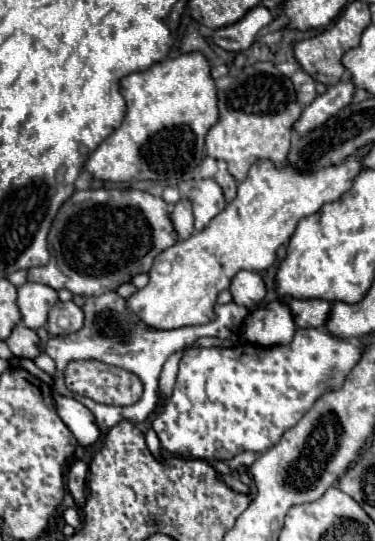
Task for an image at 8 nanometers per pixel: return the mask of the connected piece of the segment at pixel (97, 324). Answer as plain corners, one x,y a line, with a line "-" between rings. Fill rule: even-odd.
105,292
101,296
85,298
83,312
85,312
85,326
79,332
49,338
45,344
45,354
49,354
57,364
57,372
53,376
55,390
63,396
73,396
75,400
85,404
91,410
91,414
95,416
95,424
101,428
101,432
107,432
119,420
133,420
135,424
143,422
157,406
157,382
159,382
159,374
163,370
165,360
173,352
193,344
201,336
215,336
221,340
231,338
235,332
241,330
243,320
249,314
249,310
245,306
239,306
235,302
215,304
215,320
211,320
209,324
185,326
185,328
175,328
175,330
157,330
157,328
147,326
135,312
131,312
127,306
127,300
121,298
117,292
-
71,360
101,360
105,364
129,368
129,372
133,372
141,378
145,392
143,392
141,400
137,404
131,404
131,406
109,406
109,404
91,402
85,396
71,394
63,382
63,370

